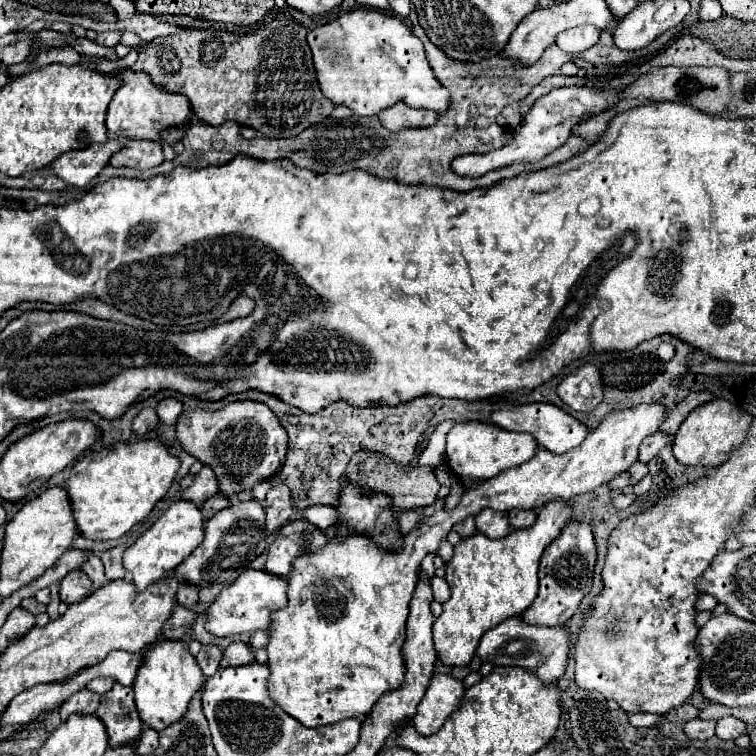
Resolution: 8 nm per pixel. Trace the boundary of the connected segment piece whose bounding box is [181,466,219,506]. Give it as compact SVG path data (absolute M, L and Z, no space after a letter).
M203 466L203 470L193 478L193 484L181 494L183 500L193 502L195 506L201 506L209 496L215 496L219 492L219 484L215 480L215 474Z

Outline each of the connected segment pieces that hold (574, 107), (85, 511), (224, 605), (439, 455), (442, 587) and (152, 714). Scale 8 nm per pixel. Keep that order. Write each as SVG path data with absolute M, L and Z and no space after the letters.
M557 88L557 90L551 90L547 96L539 98L533 104L533 108L527 112L527 116L523 118L519 130L515 132L515 136L509 144L505 144L499 150L487 152L487 154L457 156L457 158L453 158L451 168L461 176L483 176L493 168L503 168L503 166L509 166L517 160L525 160L525 162L539 160L539 158L547 156L549 152L553 152L555 148L559 148L563 142L567 142L573 126L577 122L581 122L581 118L601 114L603 110L607 110L615 102L617 102L615 94L607 96L605 92L601 92L597 88Z
M141 440L135 444L117 442L83 456L73 464L63 484L79 534L89 540L113 540L123 536L165 496L177 470L179 458L171 456L169 448L159 440Z
M247 570L233 584L225 586L213 604L207 608L205 630L213 636L233 636L241 632L267 630L271 622L271 612L287 604L287 582L285 578L267 574L265 570Z
M443 422L435 428L435 432L431 434L431 440L427 444L427 448L423 450L421 458L419 458L419 464L421 466L439 466L439 462L443 460L443 454L445 454L445 434L453 428L453 422Z
M433 576L431 578L431 590L433 590L433 598L437 602L445 602L451 596L449 584L445 582L445 578L439 578L439 576Z
M165 640L161 644L155 644L147 654L145 660L137 672L137 680L133 684L135 690L135 706L141 716L141 720L149 726L161 732L169 724L175 724L177 720L185 718L187 704L193 698L195 692L199 692L205 684L205 674L201 672L195 656L187 650L187 646L179 640Z

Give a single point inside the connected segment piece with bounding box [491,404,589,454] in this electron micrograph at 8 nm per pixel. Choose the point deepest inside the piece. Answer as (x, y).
(556, 431)

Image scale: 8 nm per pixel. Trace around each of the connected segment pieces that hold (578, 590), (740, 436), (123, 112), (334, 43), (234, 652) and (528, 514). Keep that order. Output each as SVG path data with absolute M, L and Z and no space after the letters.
M571 520L561 530L561 534L543 550L539 564L539 594L531 604L531 608L527 608L521 618L527 624L541 624L541 626L565 624L577 612L581 600L591 590L595 560L597 548L593 540L593 530L585 522Z
M725 398L705 402L703 406L697 406L679 426L673 440L673 454L677 462L685 466L721 466L725 460L729 460L731 452L743 444L751 422L753 416L733 406Z
M119 68L109 74L117 74L121 78L121 88L115 92L113 100L109 102L107 130L111 134L127 140L157 140L163 130L173 126L183 126L185 122L189 122L189 118L193 118L189 100L181 94L169 94L167 90L157 88L151 82L149 74L135 72L131 68Z
M351 10L333 22L317 26L307 34L307 44L313 52L313 62L317 70L319 88L325 98L333 104L343 104L351 108L357 116L375 116L395 102L405 102L411 108L425 108L437 114L447 112L451 104L449 90L435 78L421 40L395 16L387 16L379 10Z
M231 642L223 650L221 668L227 668L227 666L243 666L243 664L249 664L249 662L253 662L253 650L249 648L249 644Z
M511 510L509 512L509 522L515 530L521 530L521 528L529 528L535 524L535 518L537 514L533 510Z

